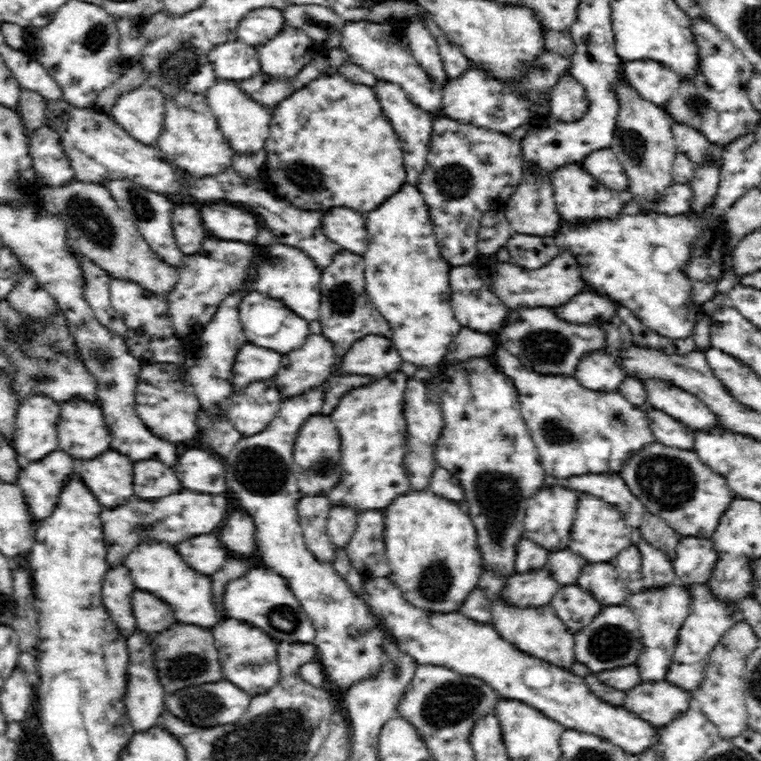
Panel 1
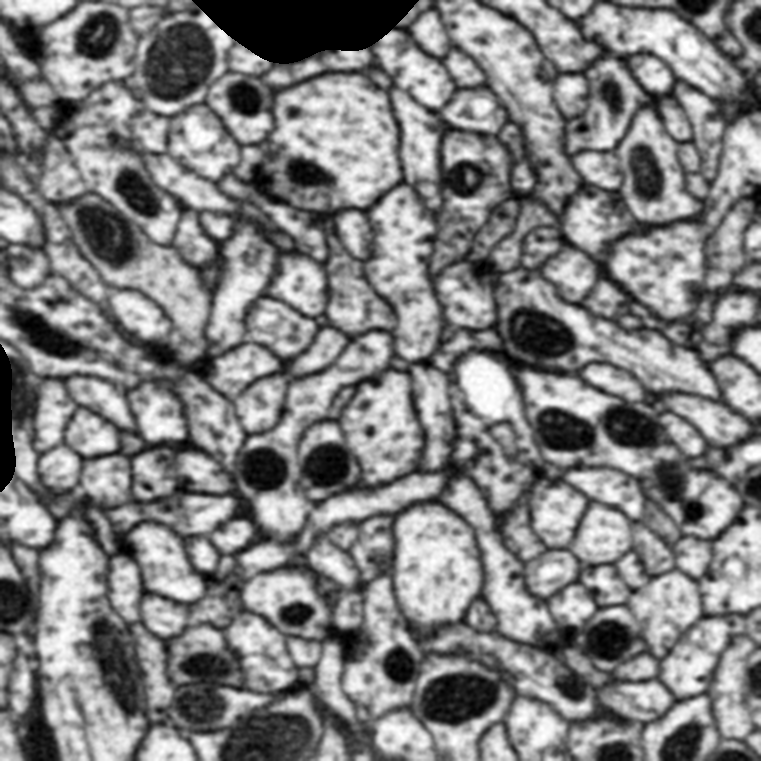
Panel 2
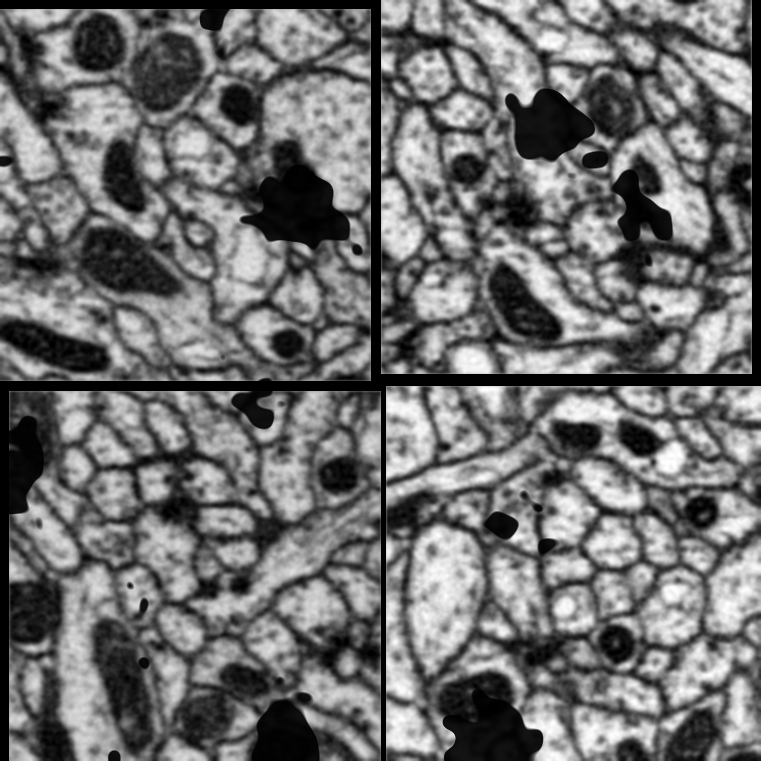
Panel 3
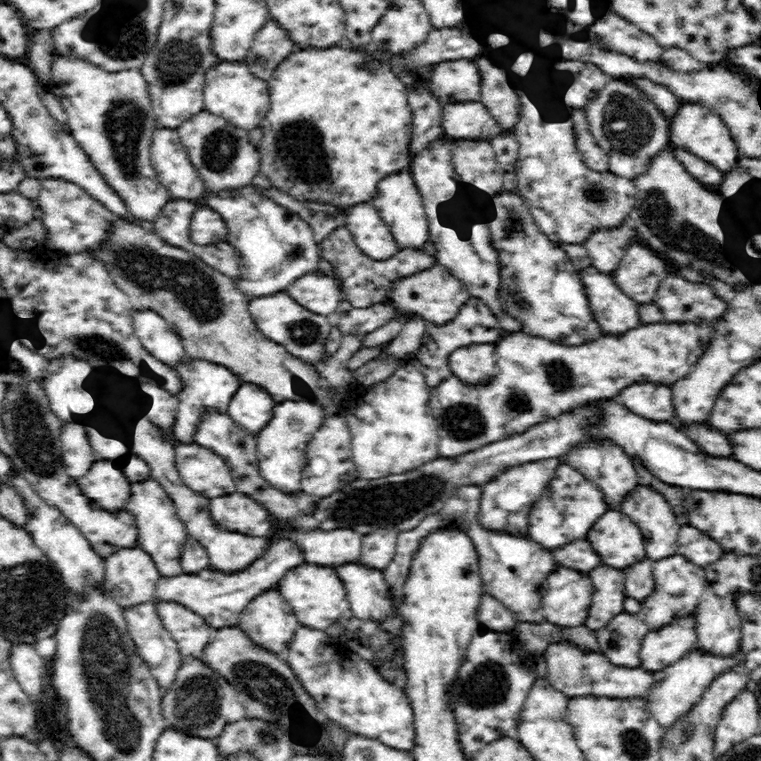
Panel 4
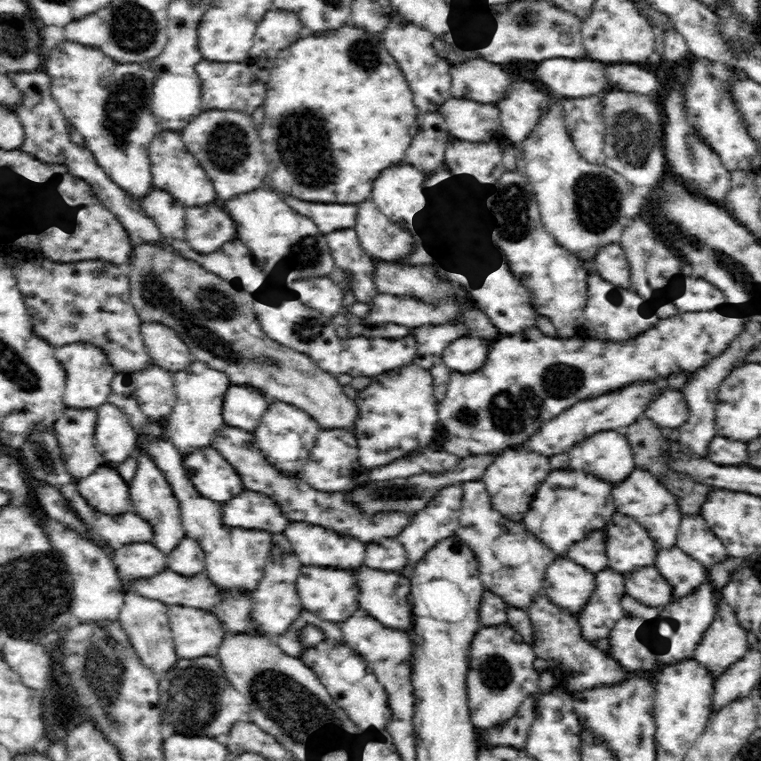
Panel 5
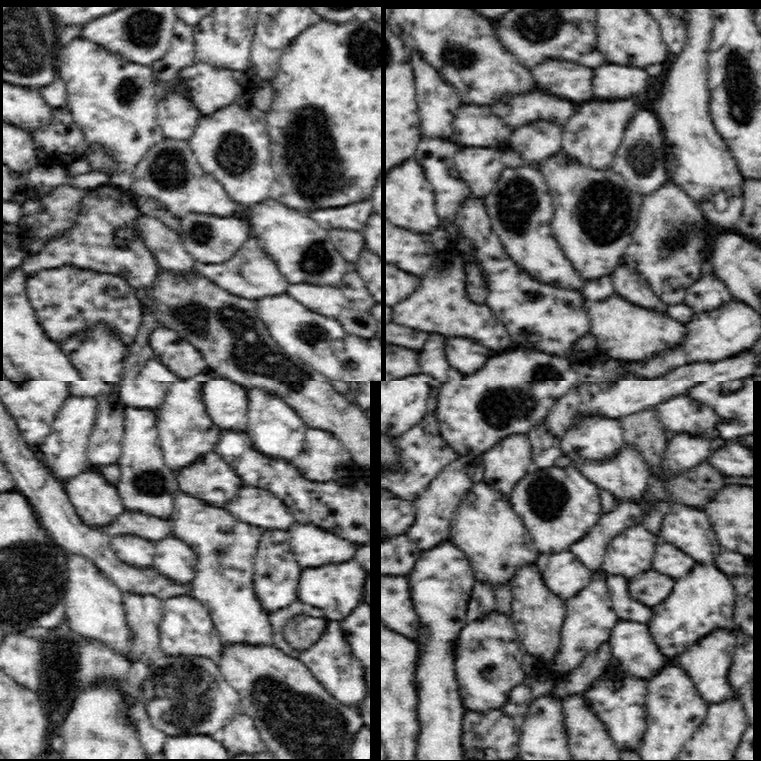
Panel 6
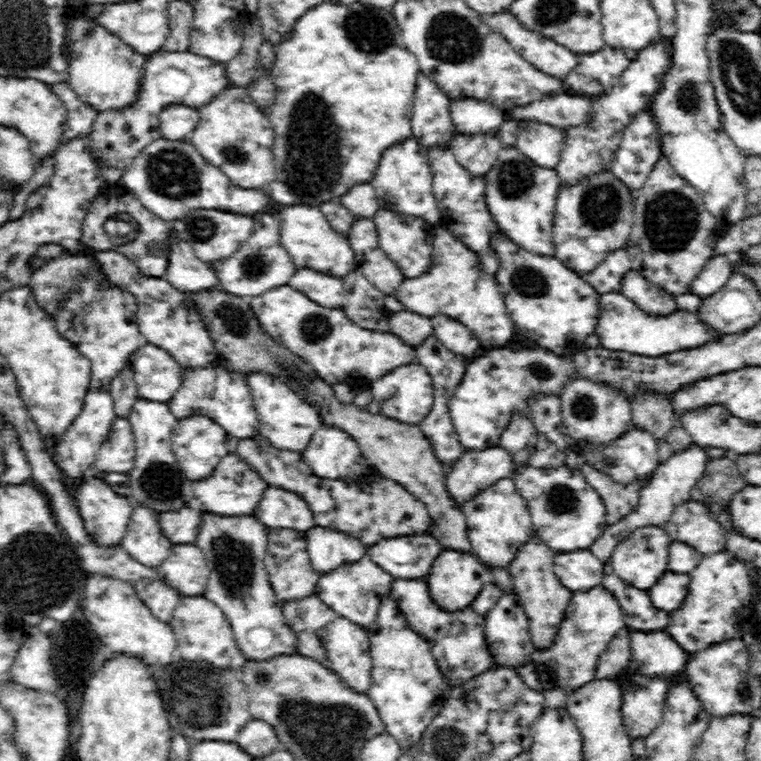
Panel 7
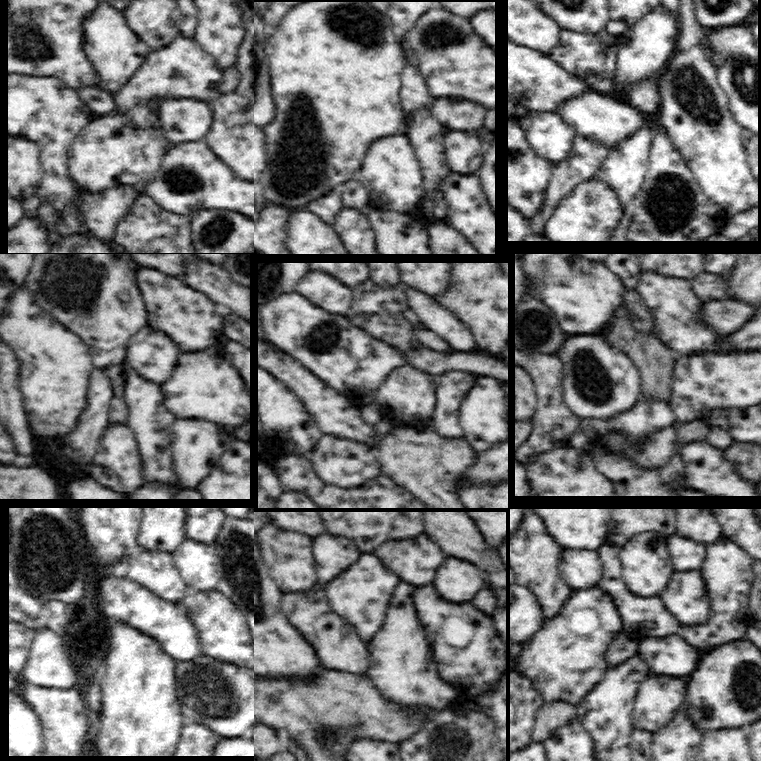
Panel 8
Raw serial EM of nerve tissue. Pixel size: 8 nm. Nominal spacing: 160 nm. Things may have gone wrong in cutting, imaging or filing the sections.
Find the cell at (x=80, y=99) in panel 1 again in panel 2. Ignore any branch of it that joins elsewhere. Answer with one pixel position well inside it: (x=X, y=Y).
(x=94, y=44)

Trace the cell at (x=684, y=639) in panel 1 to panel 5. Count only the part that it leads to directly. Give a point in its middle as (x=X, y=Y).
(x=684, y=692)

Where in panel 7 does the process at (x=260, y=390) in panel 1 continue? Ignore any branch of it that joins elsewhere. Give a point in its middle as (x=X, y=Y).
(x=211, y=392)

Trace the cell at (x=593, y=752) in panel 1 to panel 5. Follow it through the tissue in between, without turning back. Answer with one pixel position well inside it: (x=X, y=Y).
(x=622, y=717)

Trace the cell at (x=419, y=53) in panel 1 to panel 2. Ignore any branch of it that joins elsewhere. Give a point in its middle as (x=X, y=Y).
(x=428, y=31)

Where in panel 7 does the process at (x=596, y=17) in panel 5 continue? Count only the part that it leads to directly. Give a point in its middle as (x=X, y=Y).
(x=629, y=20)

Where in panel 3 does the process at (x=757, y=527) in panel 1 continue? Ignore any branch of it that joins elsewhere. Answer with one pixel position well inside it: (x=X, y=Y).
(x=747, y=584)

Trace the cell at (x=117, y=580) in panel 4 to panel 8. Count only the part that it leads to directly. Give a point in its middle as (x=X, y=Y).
(x=164, y=527)

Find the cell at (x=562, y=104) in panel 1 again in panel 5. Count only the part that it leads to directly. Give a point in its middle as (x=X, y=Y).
(x=562, y=77)

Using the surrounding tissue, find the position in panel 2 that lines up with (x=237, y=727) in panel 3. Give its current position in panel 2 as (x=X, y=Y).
(x=229, y=717)

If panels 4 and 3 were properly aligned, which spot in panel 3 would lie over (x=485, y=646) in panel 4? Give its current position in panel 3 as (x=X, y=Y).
(x=490, y=651)

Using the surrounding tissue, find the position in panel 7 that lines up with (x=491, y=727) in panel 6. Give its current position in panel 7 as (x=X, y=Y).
(x=500, y=728)

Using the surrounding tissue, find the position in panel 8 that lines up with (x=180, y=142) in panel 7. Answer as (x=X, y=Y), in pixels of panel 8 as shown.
(x=188, y=141)

